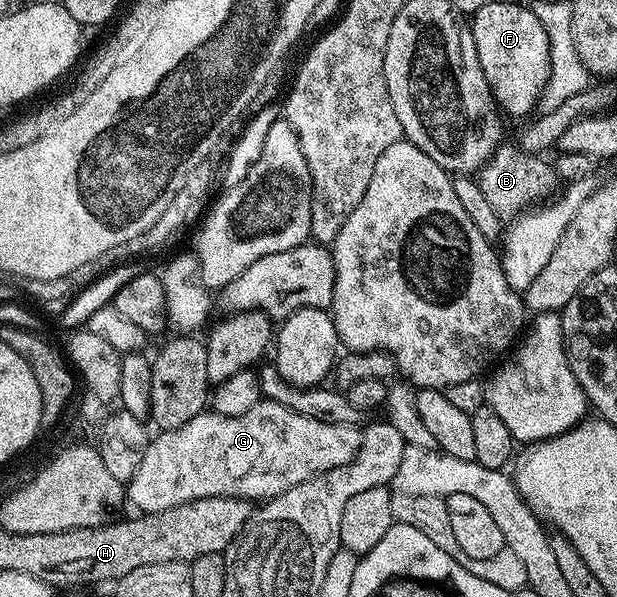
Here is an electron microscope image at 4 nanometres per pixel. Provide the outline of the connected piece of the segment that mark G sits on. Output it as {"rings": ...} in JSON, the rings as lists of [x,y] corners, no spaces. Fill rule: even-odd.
{"rings":[[[265,397],[248,413],[222,416],[207,409],[180,429],[157,434],[151,438],[144,461],[125,484],[129,506],[131,503],[135,512],[148,515],[204,497],[274,499],[325,471],[348,465],[358,456],[364,438],[355,424],[316,421]]]}

